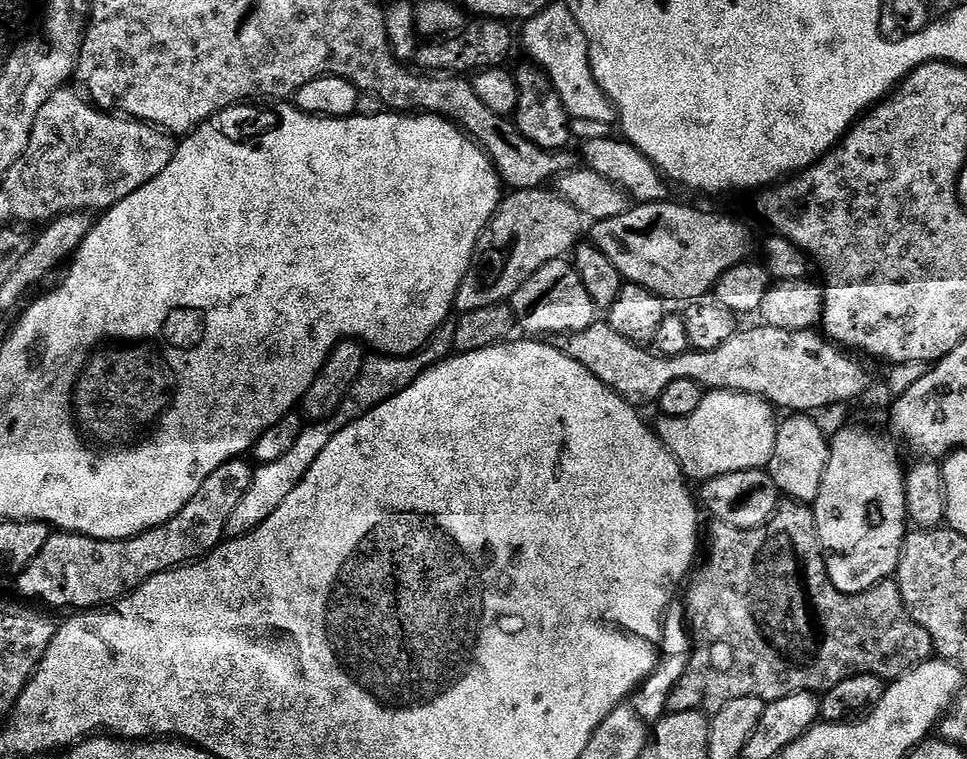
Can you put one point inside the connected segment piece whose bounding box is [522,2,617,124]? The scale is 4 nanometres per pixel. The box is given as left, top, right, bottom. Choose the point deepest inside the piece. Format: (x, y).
(553, 37)

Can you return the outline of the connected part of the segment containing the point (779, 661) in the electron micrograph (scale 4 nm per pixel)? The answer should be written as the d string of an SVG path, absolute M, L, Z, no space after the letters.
M784 502L777 508L776 512L768 519L767 524L760 528L740 530L729 524L719 522L713 523L712 537L708 540L708 561L704 565L699 565L695 573L696 582L688 592L688 608L686 607L686 620L690 625L690 636L694 641L694 651L688 657L688 665L682 674L679 682L672 687L672 693L667 700L668 707L673 712L685 712L686 710L713 710L727 705L738 698L754 698L765 702L773 702L786 698L795 692L815 692L817 694L827 694L831 692L838 682L846 678L854 678L862 674L871 676L881 676L885 682L891 682L904 673L916 668L919 664L924 664L933 659L934 649L932 646L932 636L929 632L914 620L895 579L889 578L881 584L874 585L870 590L862 594L848 596L845 592L840 592L834 582L830 582L828 573L828 562L824 547L820 544L820 539L816 533L816 514L809 505L799 502Z

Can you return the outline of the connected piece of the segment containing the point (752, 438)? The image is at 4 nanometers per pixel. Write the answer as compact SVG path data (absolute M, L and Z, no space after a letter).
M712 390L702 398L702 406L698 406L694 414L686 418L664 416L654 431L680 463L689 481L707 482L722 474L767 469L776 441L778 416L775 414L773 405L767 400L748 392Z

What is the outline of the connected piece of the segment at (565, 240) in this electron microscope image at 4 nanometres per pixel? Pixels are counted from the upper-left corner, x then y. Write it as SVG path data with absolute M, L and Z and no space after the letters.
M543 187L521 192L509 191L501 199L496 212L488 221L488 227L480 233L480 241L476 244L476 255L472 257L472 265L468 267L462 286L458 286L455 311L463 314L470 310L482 310L482 306L494 306L511 301L517 290L535 272L542 270L542 266L555 260L565 259L581 243L580 231L583 230L584 224L586 228L585 217L580 215L580 211L570 202L566 202L566 198L562 198L555 190Z

